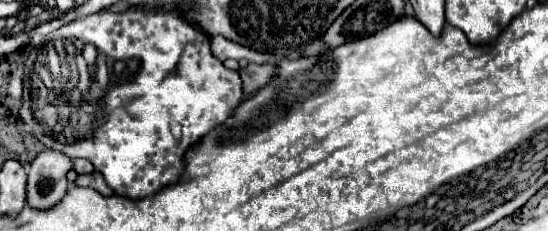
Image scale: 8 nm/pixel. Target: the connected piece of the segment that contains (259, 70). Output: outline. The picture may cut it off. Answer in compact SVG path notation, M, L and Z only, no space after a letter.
M250 63L248 67L240 69L238 73L244 83L244 87L242 87L244 97L262 89L268 83L268 79L274 75L274 71L276 71L276 65L256 65L256 63Z

